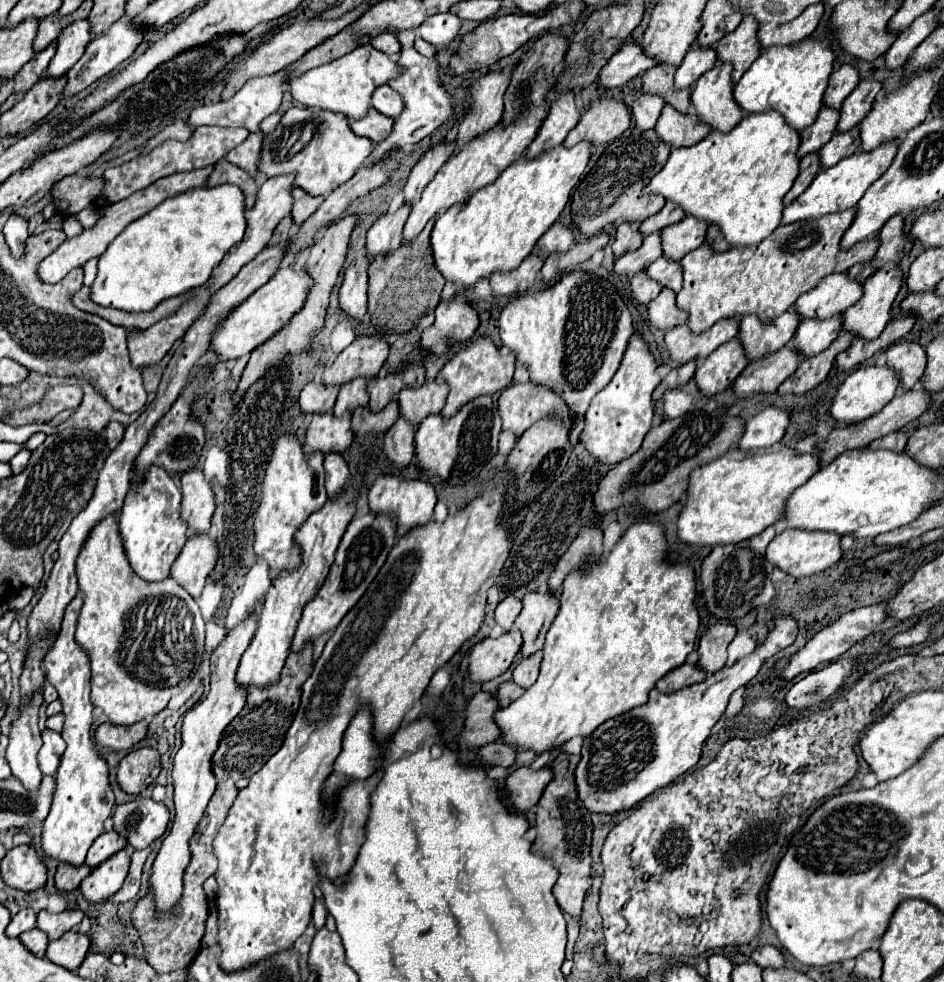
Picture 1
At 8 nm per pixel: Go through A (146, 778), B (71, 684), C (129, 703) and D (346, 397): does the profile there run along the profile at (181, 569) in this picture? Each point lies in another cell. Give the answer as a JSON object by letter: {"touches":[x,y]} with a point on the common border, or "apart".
{"A":"apart","B":"apart","C":{"touches":[183,588]},"D":"apart"}

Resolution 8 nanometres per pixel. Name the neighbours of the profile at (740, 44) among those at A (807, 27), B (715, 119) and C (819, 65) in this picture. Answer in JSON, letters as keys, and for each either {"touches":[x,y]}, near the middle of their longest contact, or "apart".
{"A":{"touches":[757,40]},"B":{"touches":[730,71]},"C":{"touches":[748,68]}}

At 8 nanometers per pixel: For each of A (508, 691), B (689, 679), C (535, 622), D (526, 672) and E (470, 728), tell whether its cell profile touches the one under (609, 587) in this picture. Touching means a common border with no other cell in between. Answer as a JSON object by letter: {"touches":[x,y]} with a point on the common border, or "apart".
{"A":{"touches":[514,700]},"B":{"touches":[668,672]},"C":{"touches":[551,623]},"D":{"touches":[539,670]},"E":{"touches":[497,724]}}

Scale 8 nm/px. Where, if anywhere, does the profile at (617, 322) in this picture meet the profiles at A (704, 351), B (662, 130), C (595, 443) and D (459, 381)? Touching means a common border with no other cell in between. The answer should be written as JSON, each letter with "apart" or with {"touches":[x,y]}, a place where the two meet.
{"A":"apart","B":"apart","C":{"touches":[613,376]},"D":{"touches":[513,353]}}

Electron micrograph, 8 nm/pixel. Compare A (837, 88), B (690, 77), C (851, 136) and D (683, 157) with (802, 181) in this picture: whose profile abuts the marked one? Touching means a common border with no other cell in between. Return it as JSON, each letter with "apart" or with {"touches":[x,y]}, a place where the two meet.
{"A":"apart","B":"apart","C":{"touches":[818,160]},"D":{"touches":[792,184]}}

